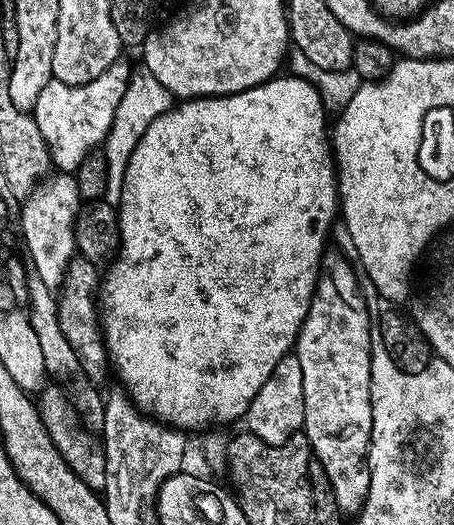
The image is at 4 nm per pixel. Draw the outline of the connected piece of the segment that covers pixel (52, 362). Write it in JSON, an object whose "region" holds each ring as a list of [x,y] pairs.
{"region":[[[31,262],[26,264],[27,269],[27,316],[33,331],[40,342],[41,353],[44,354],[44,362],[47,376],[53,381],[69,381],[69,391],[71,403],[78,412],[83,423],[83,428],[90,433],[100,434],[104,427],[104,405],[105,401],[96,384],[91,383],[80,369],[80,362],[77,361],[77,355],[69,346],[64,333],[61,331],[59,318],[56,315],[58,300],[53,291],[46,287],[45,282],[39,277],[35,265]]]}

